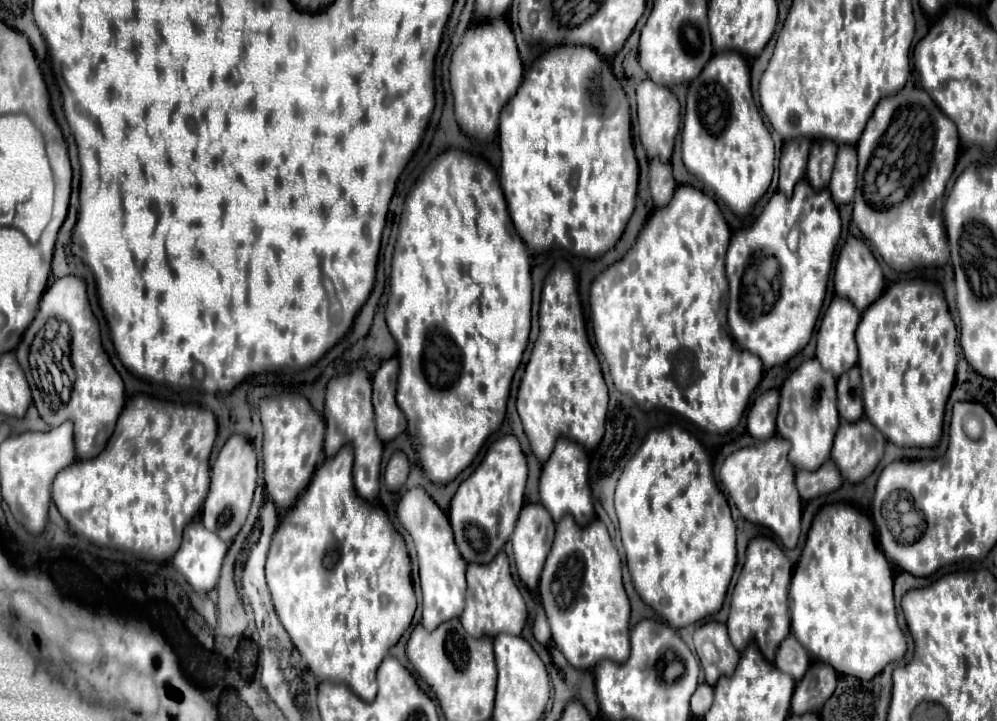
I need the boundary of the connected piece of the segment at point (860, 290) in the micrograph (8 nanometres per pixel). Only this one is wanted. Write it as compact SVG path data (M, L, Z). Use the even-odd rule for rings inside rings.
M850 237L836 259L836 295L852 301L852 305L862 313L882 295L884 285L882 269L870 249L860 239Z

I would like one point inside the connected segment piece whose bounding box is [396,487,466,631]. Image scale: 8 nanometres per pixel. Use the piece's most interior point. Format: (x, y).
(442, 569)

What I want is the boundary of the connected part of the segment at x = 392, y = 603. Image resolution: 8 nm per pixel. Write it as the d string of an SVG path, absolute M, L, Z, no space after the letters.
M346 445L344 449L340 449L340 453L332 459L326 459L324 465L316 471L316 477L312 477L312 485L308 485L308 489L304 491L304 497L300 497L300 501L296 501L296 505L292 507L292 513L286 513L272 537L272 549L268 553L268 561L266 561L266 581L268 581L268 591L270 591L270 599L272 599L272 607L276 611L278 621L284 625L284 629L288 631L292 643L296 645L296 649L300 651L304 663L308 665L308 669L318 677L318 679L328 679L334 683L344 683L352 689L354 695L358 695L364 701L372 701L376 697L378 685L376 685L376 669L382 663L382 659L388 655L390 647L394 647L398 643L398 639L402 637L402 633L410 627L410 621L414 617L416 611L416 595L410 579L410 557L406 551L406 543L402 539L402 535L392 527L386 511L378 505L372 505L368 501L360 501L360 497L356 497L354 485L352 485L352 447Z

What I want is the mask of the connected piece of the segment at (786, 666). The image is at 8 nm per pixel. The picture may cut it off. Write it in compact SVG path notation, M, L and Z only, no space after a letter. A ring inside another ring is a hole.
M792 633L782 641L782 645L778 647L776 653L776 661L774 665L782 671L794 677L794 681L800 681L810 665L810 657L806 653L806 649L796 641L796 637L792 637Z

